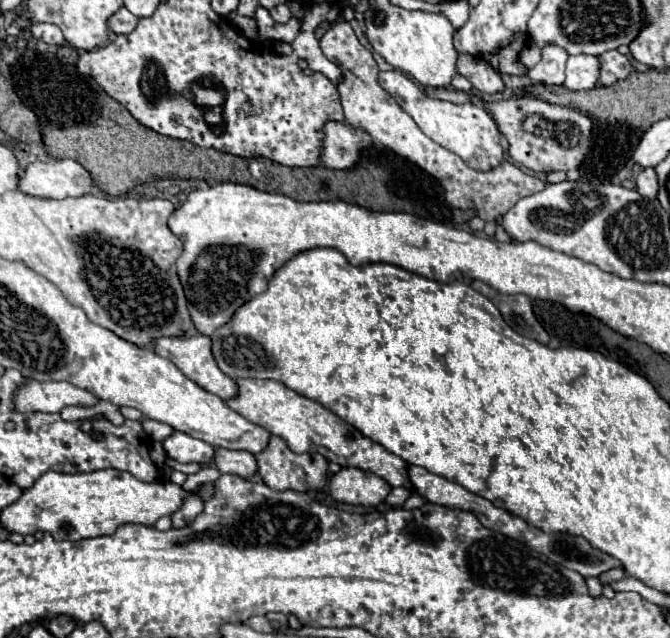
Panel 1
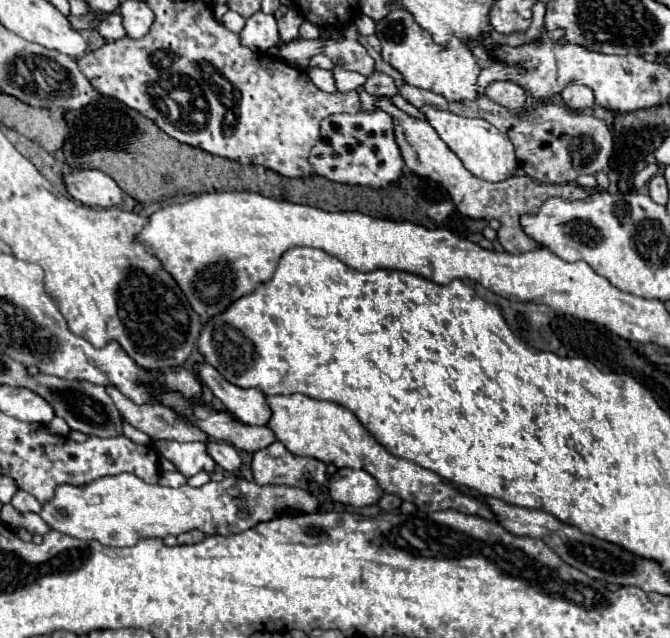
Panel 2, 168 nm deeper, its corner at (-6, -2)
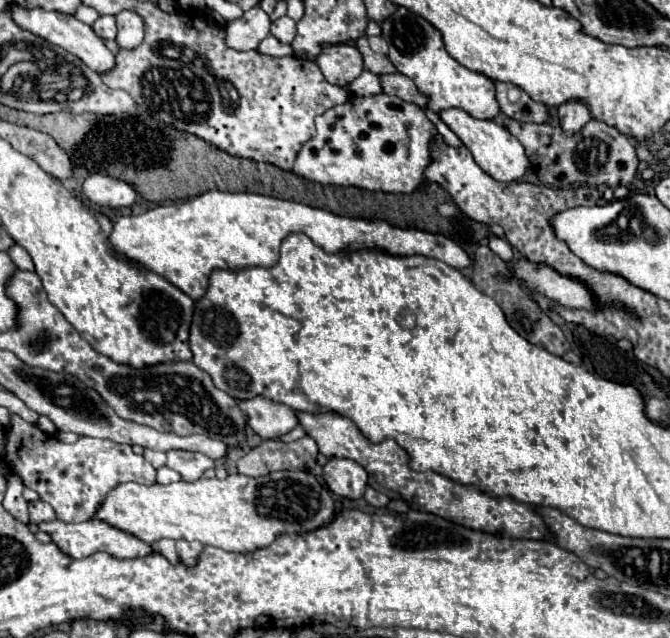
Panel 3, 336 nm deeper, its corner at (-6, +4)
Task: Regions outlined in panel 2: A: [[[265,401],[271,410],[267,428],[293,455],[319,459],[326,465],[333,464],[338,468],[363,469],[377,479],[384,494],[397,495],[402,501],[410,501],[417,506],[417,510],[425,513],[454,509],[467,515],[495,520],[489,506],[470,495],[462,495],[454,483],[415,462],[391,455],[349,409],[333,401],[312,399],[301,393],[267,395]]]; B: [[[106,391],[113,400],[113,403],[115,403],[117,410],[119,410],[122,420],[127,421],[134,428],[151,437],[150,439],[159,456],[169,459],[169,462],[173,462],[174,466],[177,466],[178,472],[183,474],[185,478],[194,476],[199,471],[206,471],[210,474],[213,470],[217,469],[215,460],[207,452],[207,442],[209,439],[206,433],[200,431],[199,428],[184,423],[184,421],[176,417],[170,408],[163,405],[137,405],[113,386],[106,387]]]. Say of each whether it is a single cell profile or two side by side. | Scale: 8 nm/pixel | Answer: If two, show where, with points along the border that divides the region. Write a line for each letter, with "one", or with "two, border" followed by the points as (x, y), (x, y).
A: one
B: two, border (206, 442), (204, 440), (177, 441), (160, 439), (153, 443)

